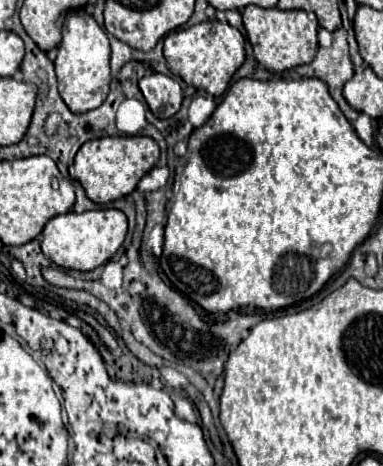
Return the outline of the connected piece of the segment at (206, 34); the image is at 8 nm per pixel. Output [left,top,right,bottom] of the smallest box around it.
[164,20,244,96]

